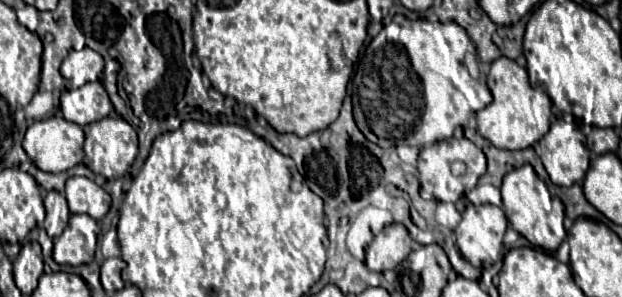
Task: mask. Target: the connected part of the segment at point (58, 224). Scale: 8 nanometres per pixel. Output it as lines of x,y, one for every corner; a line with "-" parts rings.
47,192
43,204
45,204
45,210
47,210
45,230
47,230
49,238
57,238
65,230
69,216
71,216
71,212
67,208
67,200
61,192

